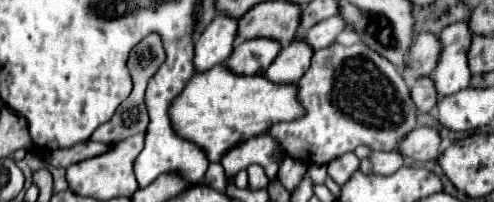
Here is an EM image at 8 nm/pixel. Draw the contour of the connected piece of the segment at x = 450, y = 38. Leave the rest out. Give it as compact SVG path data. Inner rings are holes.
M456 22L446 26L438 40L442 42L440 58L430 74L438 96L450 96L458 90L468 88L470 72L466 66L466 50L470 48L470 30L466 30L466 22Z

